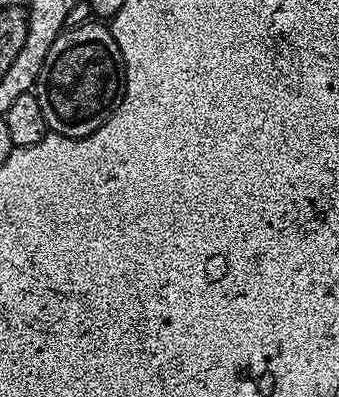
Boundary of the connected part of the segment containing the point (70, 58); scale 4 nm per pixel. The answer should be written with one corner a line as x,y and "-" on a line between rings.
89,22
77,28
65,28
50,46
36,76
34,91
42,106
49,129
58,136
88,136
107,122
124,90
124,59
111,27
104,22

